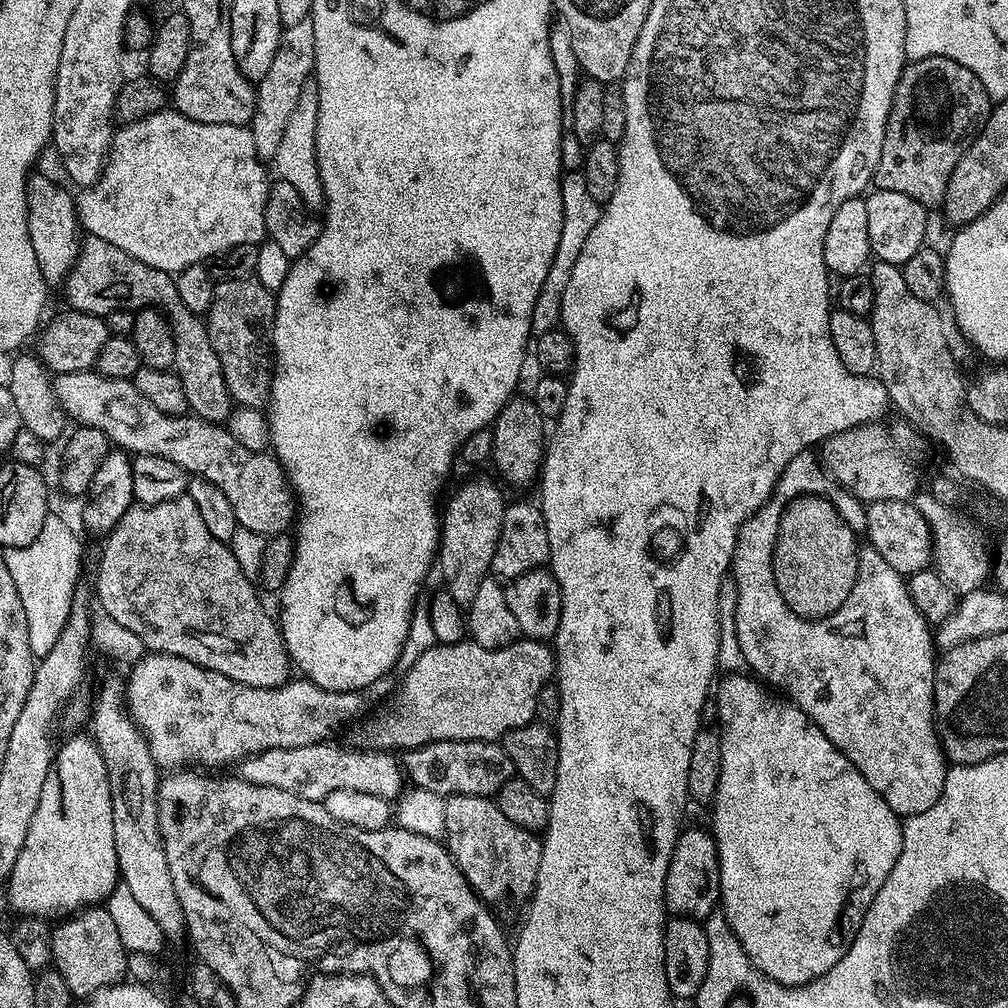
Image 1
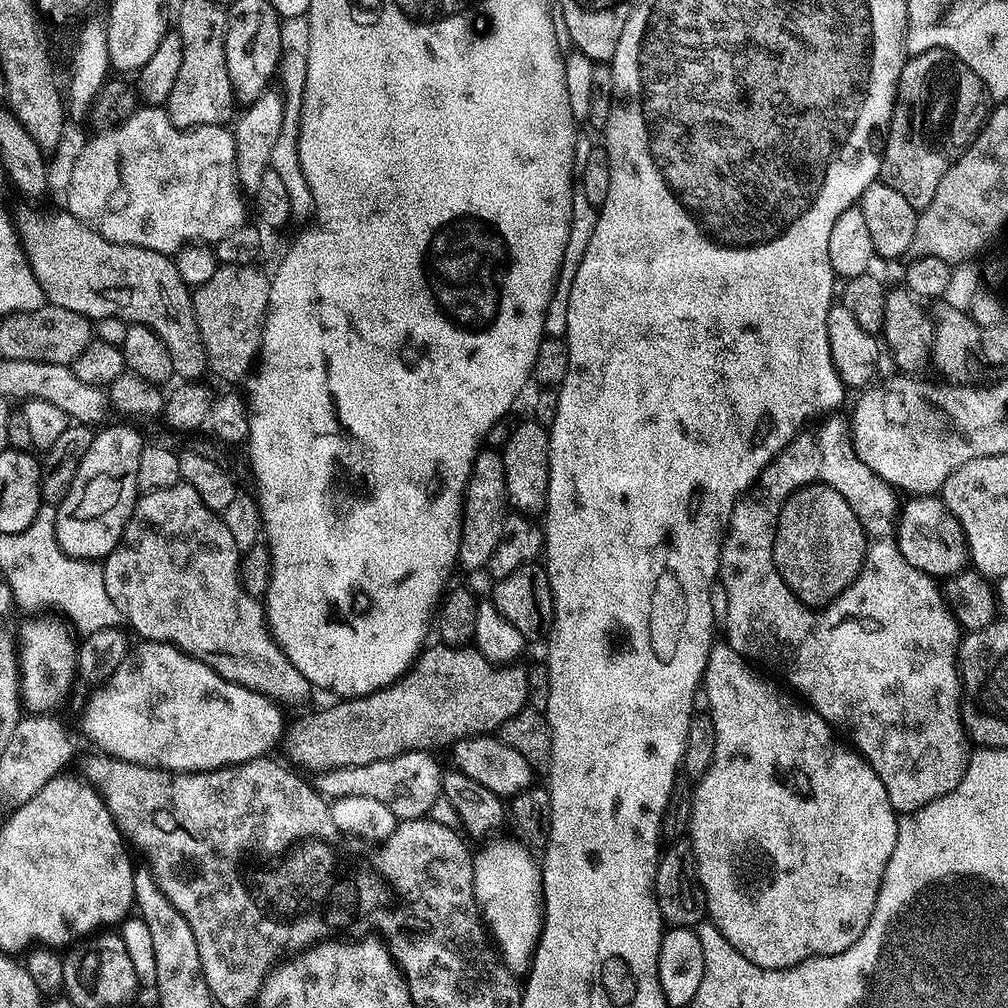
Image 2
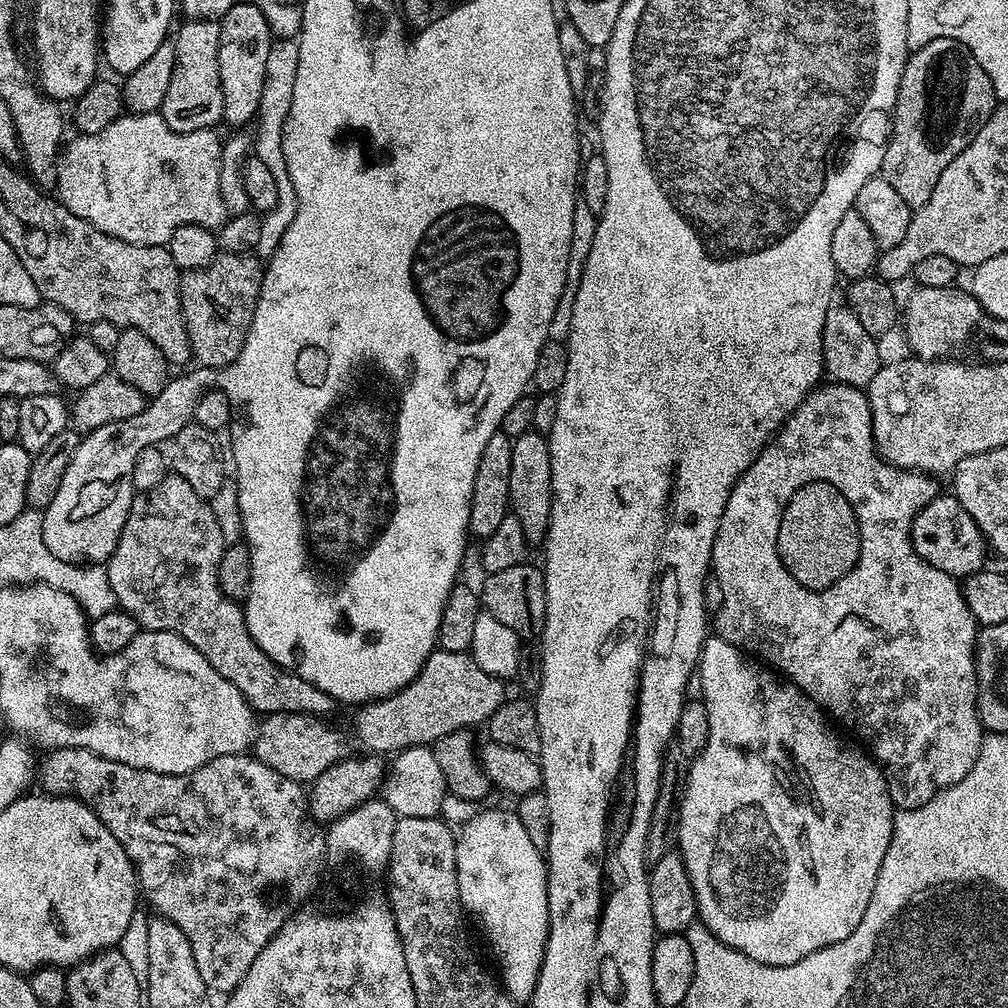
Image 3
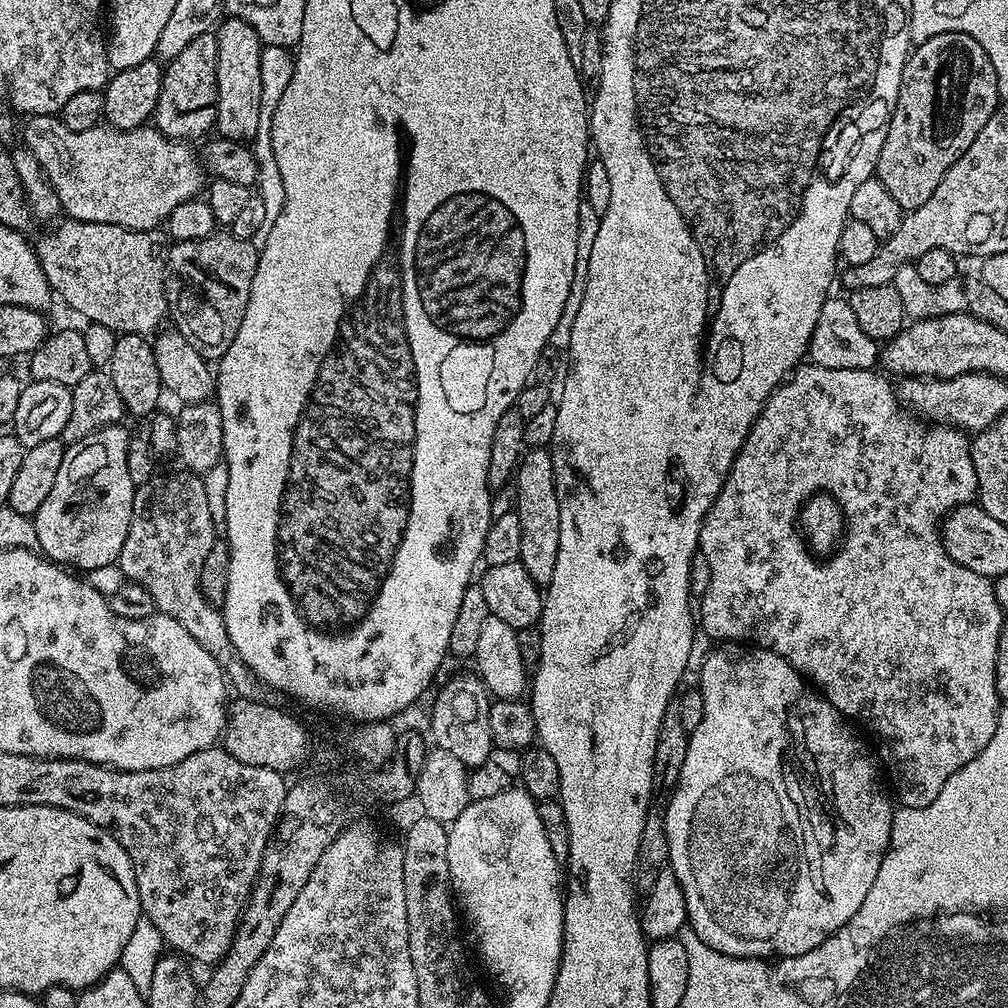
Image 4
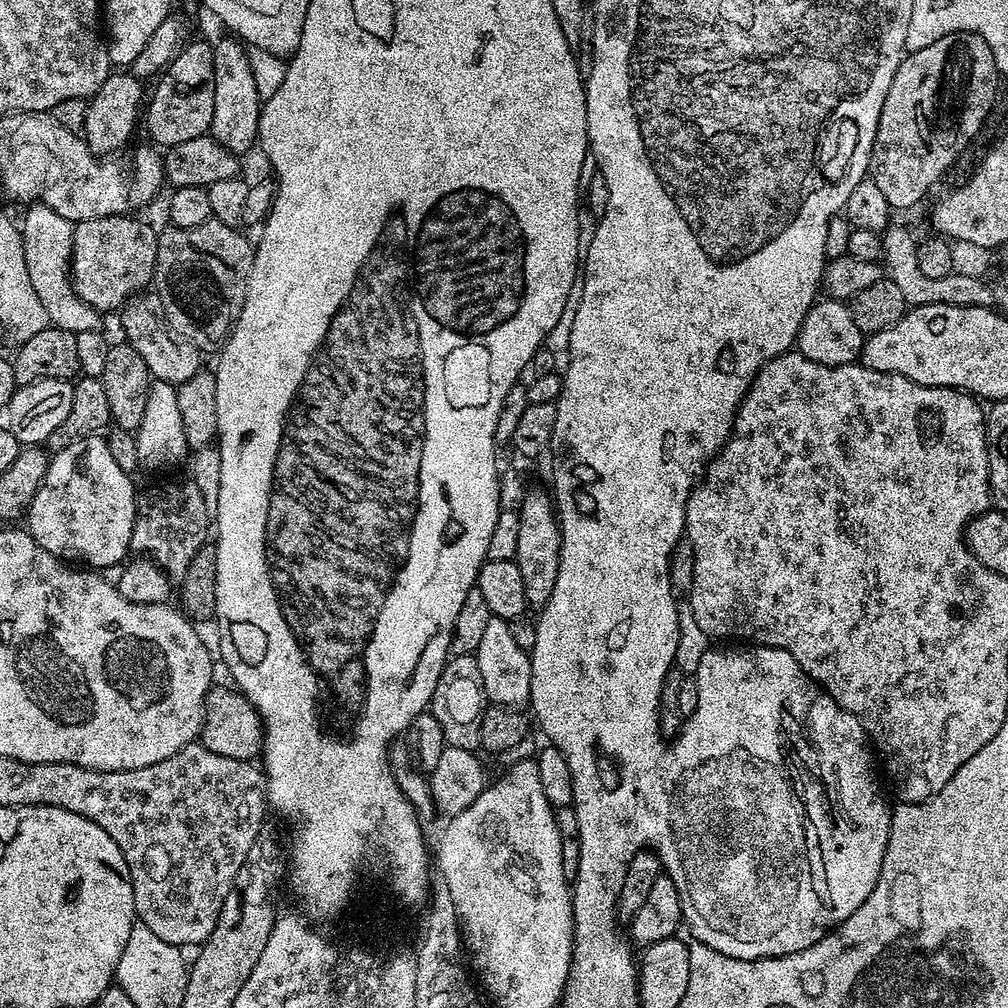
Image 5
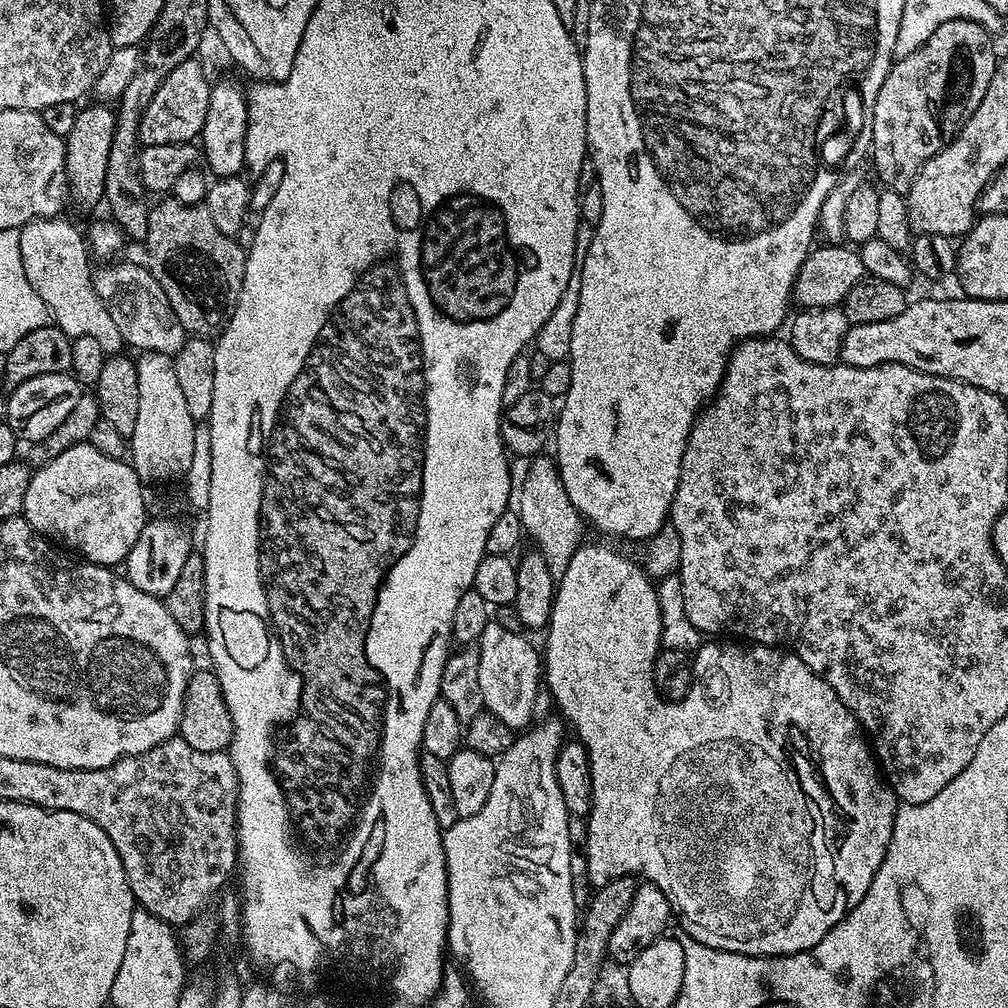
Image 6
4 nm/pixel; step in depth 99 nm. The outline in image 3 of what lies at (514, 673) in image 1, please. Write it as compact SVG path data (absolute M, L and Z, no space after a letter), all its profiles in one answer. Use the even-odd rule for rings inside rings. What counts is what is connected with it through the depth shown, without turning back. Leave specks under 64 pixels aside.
M433 650L426 658L424 668L415 680L412 680L402 690L389 696L381 696L378 700L369 700L355 709L356 717L352 720L352 732L344 733L340 728L331 728L327 719L318 716L307 716L297 712L270 712L259 721L258 731L254 741L254 755L270 770L278 770L286 778L296 780L302 786L311 785L330 766L340 760L347 760L357 748L360 752L388 752L395 754L405 748L431 746L446 734L475 729L475 724L487 725L488 719L502 706L506 699L505 681L497 676L486 674L478 662L468 652L446 652Z

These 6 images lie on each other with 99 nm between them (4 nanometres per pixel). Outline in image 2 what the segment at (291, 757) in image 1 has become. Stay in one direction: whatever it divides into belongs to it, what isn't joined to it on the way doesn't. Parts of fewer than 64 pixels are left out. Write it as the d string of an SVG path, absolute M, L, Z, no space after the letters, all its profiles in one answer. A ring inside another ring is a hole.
M407 752L382 762L370 762L366 766L331 768L315 773L314 787L329 801L338 798L374 798L394 810L397 821L419 820L425 817L434 802L442 795L442 768L436 765L435 755L427 752Z

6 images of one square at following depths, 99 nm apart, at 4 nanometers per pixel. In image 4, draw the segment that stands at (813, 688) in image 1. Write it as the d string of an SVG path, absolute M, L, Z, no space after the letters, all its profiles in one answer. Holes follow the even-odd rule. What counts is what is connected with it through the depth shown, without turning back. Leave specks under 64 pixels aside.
M804 362L793 368L768 395L760 417L752 424L746 442L728 469L722 490L716 495L716 501L700 523L698 552L701 557L704 555L702 564L708 569L708 589L699 597L698 624L699 627L700 624L704 627L701 628L703 635L713 641L753 640L757 649L786 658L786 662L790 662L790 666L794 666L801 676L811 681L839 710L841 716L857 725L860 723L870 735L876 736L874 752L886 776L888 771L888 776L896 787L895 799L900 799L899 803L905 808L921 808L930 806L930 802L938 798L942 786L946 786L950 774L962 770L962 766L966 766L970 758L986 750L986 742L994 738L1002 707L1000 691L996 688L996 662L998 642L1006 627L1006 612L996 600L996 589L989 577L974 574L974 570L966 570L966 566L954 562L954 558L950 558L950 554L944 549L942 521L952 509L973 503L977 499L978 476L974 470L969 437L961 429L951 426L923 428L919 424L921 421L902 407L897 389L893 385L891 388L883 378L885 379L879 371L870 368L830 370ZM818 492L826 492L836 499L846 521L835 553L837 556L829 562L828 568L819 568L812 561L813 553L807 547L796 548L800 509Z

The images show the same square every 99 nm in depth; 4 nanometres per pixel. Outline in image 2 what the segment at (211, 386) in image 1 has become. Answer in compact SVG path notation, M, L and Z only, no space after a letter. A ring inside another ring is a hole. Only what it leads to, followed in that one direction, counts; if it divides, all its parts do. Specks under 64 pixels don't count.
M24 207L28 208L22 209L20 213L17 211L14 216L16 232L20 235L20 244L28 255L28 264L32 267L38 286L42 286L47 303L74 310L74 314L87 316L93 322L113 316L122 318L129 324L141 324L154 330L154 334L166 342L174 362L174 373L177 377L181 376L181 381L199 381L199 376L209 371L206 346L202 346L202 334L198 334L192 292L188 284L182 282L182 274L178 274L176 261L171 255L110 242L71 216L67 210L60 210L54 216L44 219L30 209L33 207Z

